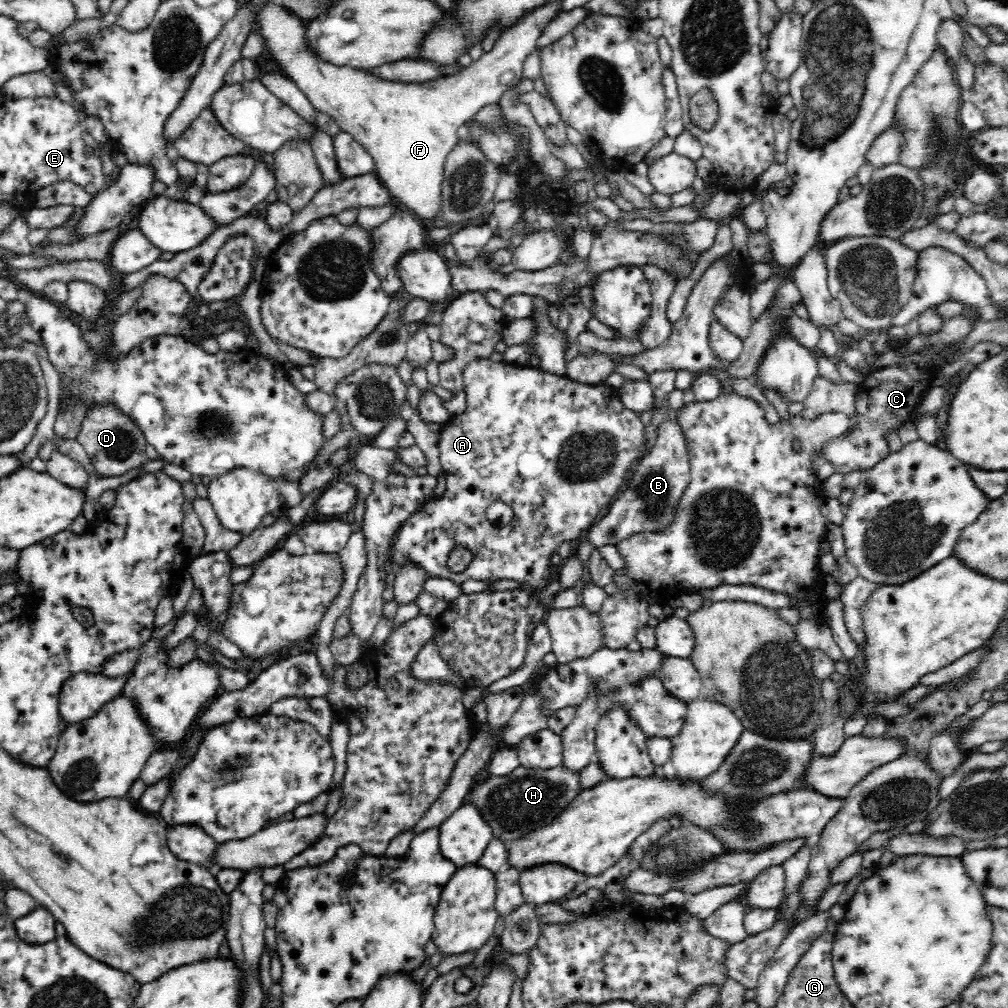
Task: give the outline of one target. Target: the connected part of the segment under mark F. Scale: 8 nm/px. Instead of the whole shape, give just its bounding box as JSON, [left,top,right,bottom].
[255,1,561,222]

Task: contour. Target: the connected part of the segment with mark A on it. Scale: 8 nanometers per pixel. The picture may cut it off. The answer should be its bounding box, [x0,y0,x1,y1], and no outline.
[389,358,650,593]

